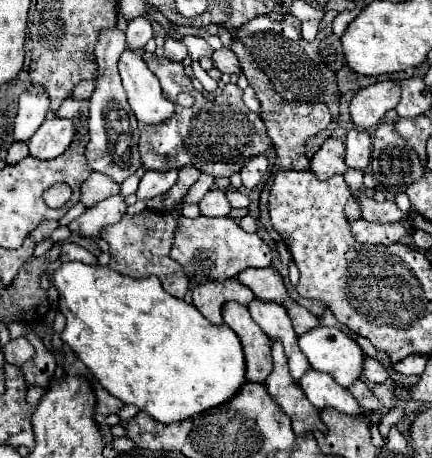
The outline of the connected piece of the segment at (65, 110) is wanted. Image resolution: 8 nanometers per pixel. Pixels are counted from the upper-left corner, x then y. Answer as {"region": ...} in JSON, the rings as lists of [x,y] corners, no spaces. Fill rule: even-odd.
{"region":[[[67,97],[63,99],[59,111],[55,113],[57,117],[69,117],[75,125],[75,131],[79,131],[81,127],[81,119],[87,119],[89,117],[89,101],[87,99],[73,99],[73,97]]]}

